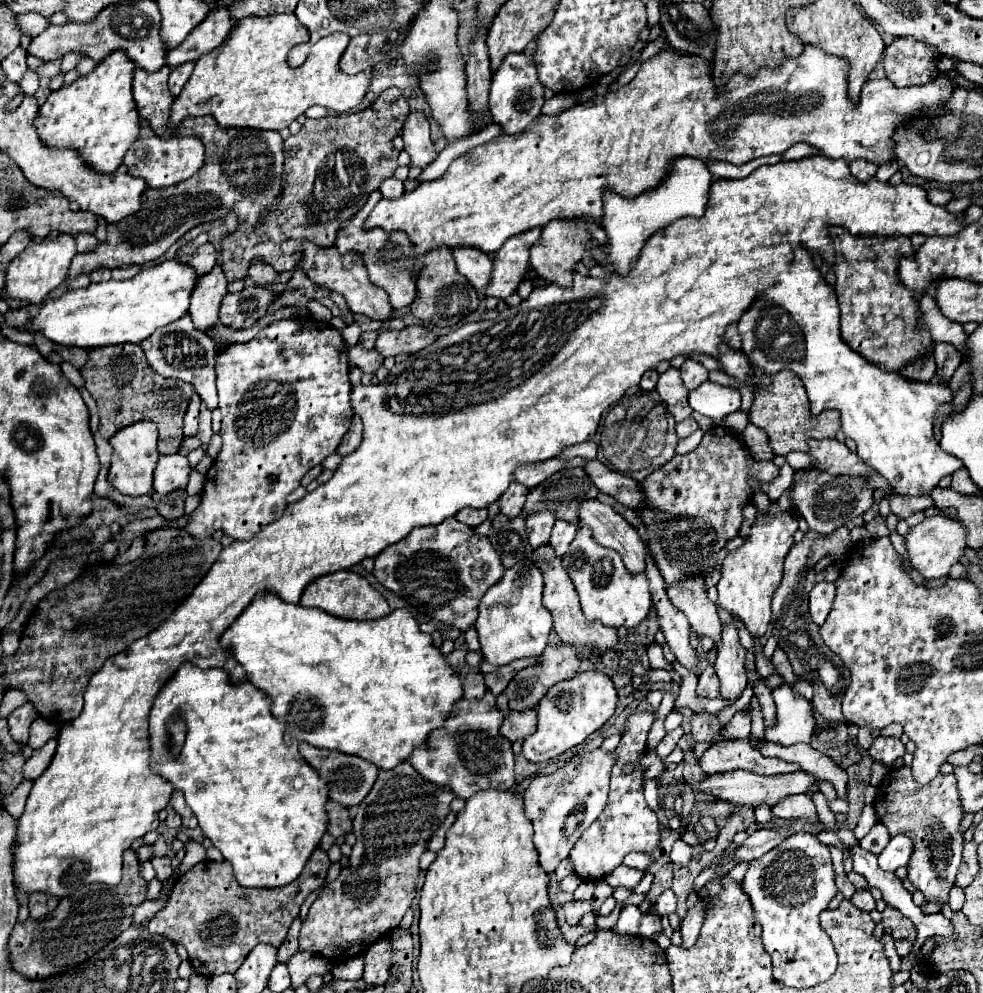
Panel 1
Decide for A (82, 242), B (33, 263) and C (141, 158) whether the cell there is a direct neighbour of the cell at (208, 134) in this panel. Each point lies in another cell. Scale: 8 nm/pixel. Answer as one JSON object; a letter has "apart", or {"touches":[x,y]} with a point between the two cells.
{"A":{"touches":[89,251]},"B":{"touches":[70,264]},"C":{"touches":[204,157]}}

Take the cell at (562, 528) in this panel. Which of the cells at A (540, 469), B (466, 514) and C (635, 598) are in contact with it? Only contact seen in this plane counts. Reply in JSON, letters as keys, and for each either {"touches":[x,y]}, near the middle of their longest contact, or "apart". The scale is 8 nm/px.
{"A":"apart","B":"apart","C":{"touches":[571,542]}}

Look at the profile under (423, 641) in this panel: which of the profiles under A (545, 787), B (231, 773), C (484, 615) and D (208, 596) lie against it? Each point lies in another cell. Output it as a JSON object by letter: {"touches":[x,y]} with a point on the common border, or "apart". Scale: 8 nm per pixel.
{"A":"apart","B":{"touches":[269,704]},"C":"apart","D":{"touches":[235,619]}}

